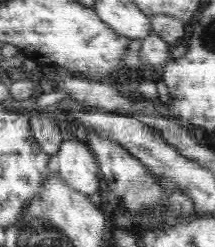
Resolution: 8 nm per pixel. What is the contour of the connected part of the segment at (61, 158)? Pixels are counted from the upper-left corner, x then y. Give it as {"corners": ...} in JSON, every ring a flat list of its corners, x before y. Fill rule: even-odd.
{"corners":[[77,139,61,142,54,162,59,175,74,190,82,194,98,193,101,172,91,148]]}

